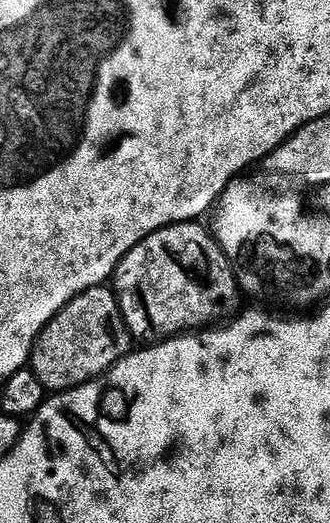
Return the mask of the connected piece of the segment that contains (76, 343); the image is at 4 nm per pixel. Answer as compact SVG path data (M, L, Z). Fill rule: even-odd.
M108 286L92 287L75 297L65 306L52 321L41 330L41 336L37 339L37 346L33 348L31 356L31 369L43 381L46 392L60 393L69 391L72 387L81 387L104 375L113 364L125 358L134 346L135 340L129 333L129 327L121 312L121 306L117 300L116 290Z

